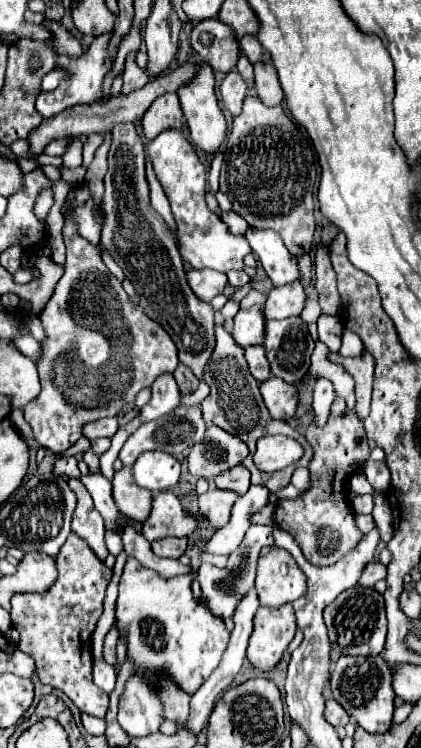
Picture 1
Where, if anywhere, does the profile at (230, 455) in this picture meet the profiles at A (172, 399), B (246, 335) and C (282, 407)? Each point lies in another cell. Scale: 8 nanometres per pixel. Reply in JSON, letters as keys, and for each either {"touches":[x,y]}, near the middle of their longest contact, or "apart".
{"A":"apart","B":"apart","C":"apart"}

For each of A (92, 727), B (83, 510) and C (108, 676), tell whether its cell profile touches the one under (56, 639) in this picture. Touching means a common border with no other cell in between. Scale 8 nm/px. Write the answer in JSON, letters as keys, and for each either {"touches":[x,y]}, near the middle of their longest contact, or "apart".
{"A":{"touches":[92,715]},"B":{"touches":[88,546]},"C":{"touches":[94,681]}}

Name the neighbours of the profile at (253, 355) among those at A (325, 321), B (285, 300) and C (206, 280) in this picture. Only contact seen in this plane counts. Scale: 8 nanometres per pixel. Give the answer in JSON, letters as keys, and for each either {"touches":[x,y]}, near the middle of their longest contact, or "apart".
{"A":"apart","B":"apart","C":"apart"}

